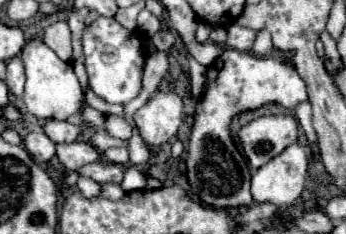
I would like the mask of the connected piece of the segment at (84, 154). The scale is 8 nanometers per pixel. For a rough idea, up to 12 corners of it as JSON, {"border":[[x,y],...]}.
{"border":[[84,141],[62,145],[62,165],[76,171],[100,159]]}

